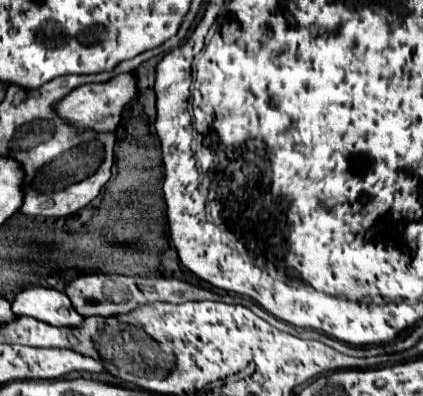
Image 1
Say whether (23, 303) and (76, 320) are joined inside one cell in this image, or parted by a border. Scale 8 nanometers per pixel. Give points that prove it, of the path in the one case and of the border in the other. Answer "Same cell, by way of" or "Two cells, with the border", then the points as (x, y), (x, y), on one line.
Same cell, by way of (73, 320)

